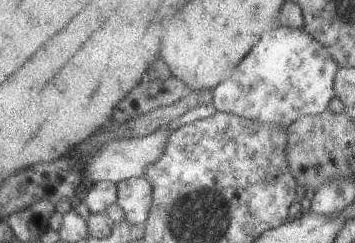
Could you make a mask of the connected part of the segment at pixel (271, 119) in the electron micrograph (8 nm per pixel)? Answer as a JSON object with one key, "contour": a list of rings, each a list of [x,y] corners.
{"contour":[[[276,23],[261,33],[259,41],[228,77],[212,88],[211,103],[217,112],[286,128],[300,117],[328,109],[327,103],[334,96],[337,70],[337,64],[327,50],[303,29]]]}

